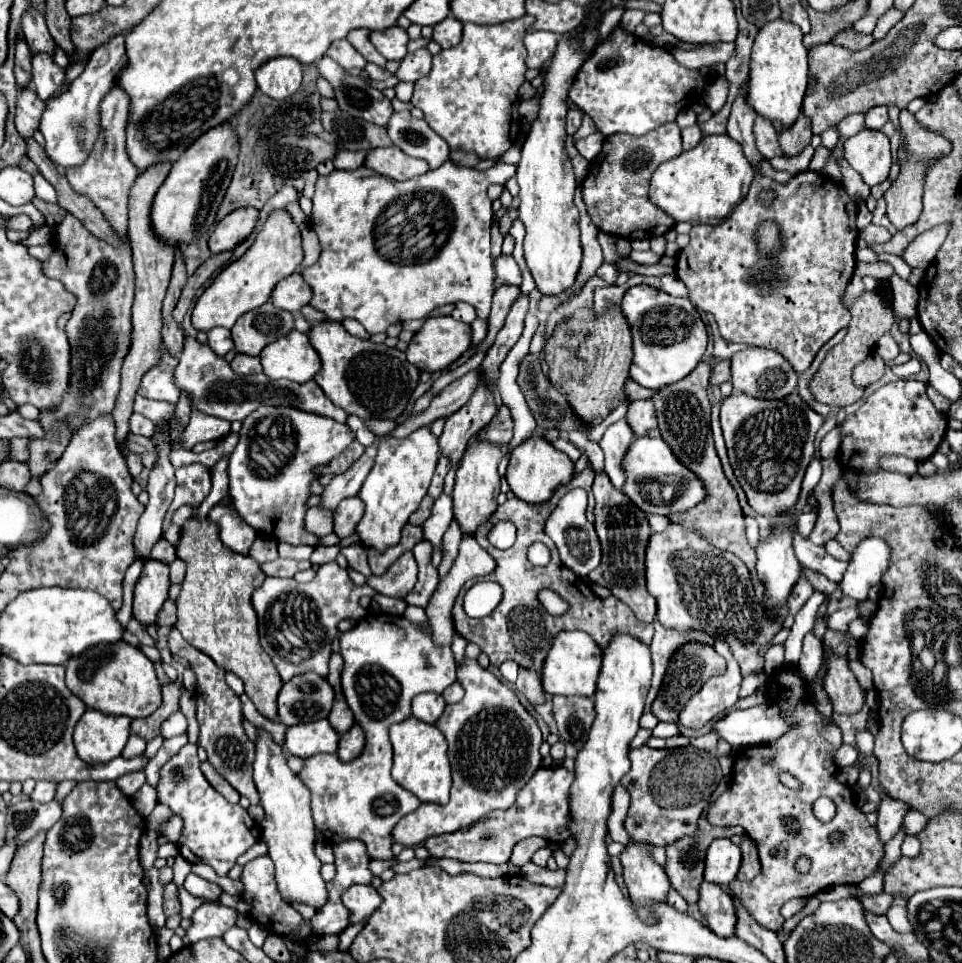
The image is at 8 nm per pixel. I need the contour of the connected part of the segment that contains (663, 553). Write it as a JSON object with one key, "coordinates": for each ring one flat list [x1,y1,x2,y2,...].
{"coordinates":[[672,525,668,531,652,533,650,537,650,543,646,549,646,587,658,603,656,619,662,625,670,629,678,629,680,633,690,633,694,629,700,629,716,639,722,637,722,641,730,645,730,651,740,663,744,677,764,669,764,655,760,653,760,649,768,645,772,637,782,629,784,617,782,615,770,617,770,613,766,613,766,607,756,597,748,567,734,553,720,551,712,547,706,539,702,539,698,533,684,529,680,525]]}

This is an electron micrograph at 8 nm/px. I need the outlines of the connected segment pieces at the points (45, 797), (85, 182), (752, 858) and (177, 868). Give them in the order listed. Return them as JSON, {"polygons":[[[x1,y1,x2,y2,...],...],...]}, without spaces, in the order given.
{"polygons":[[[38,781,38,783,36,783,36,789,34,789,32,795,30,795,30,799,32,799,32,801,40,801,40,803,52,801,52,799,54,799,54,789,56,789,56,785,58,785,58,783,54,783,54,781]],[[114,85,110,93,102,99,102,131,98,135,98,145,94,147,94,153,90,153,82,165,66,169,66,179,70,181,72,189,76,193,88,195,120,235,128,233,128,191,138,175,138,169,134,169,134,165,130,165,130,159,126,157,126,117,128,97,126,93,122,93,122,89]],[[744,837,744,841,740,843,740,851,742,851,742,865,740,865,740,871,738,871,738,879,750,881,750,879,754,879,760,873,758,851,756,851,754,841]],[[178,855,178,857,176,857,176,865,174,865,174,883,182,887,186,875,190,873,190,869,192,869,192,865,190,865,182,855]]]}

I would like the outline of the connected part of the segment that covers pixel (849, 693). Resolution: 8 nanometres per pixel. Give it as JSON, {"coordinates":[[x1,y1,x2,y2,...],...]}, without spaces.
{"coordinates":[[846,657,828,659,824,689,830,697,834,713,838,715,856,715,864,707,864,691,858,685,852,671,848,669]]}

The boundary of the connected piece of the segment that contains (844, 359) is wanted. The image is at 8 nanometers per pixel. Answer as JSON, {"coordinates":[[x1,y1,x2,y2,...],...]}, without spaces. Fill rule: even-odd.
{"coordinates":[[864,291,862,297,850,307,850,313,852,313,852,321,848,325,846,337,828,351,828,355,822,361,818,373,810,381,810,393,814,395,814,399,818,403,846,407,846,405,852,405,854,401,858,401,862,397,864,389,858,387,858,385,854,385,854,381,852,381,852,369,858,363,862,363,866,359,866,355,874,353,876,341,886,331,890,331,890,325,894,323,894,313,892,313,890,301,884,299,882,295,878,295,876,291]]}

